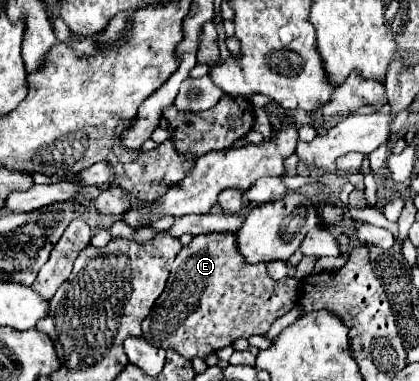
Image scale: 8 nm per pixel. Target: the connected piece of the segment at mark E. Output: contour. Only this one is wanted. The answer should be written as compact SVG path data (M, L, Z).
M235 233L197 235L175 257L171 275L167 279L167 287L153 305L153 311L143 321L143 339L153 347L173 349L189 361L193 357L205 359L209 353L233 345L237 337L249 339L251 335L265 335L277 317L285 315L297 305L297 299L299 299L299 281L293 277L273 281L267 275L265 263L257 265L245 263L241 259L241 253L237 251Z

